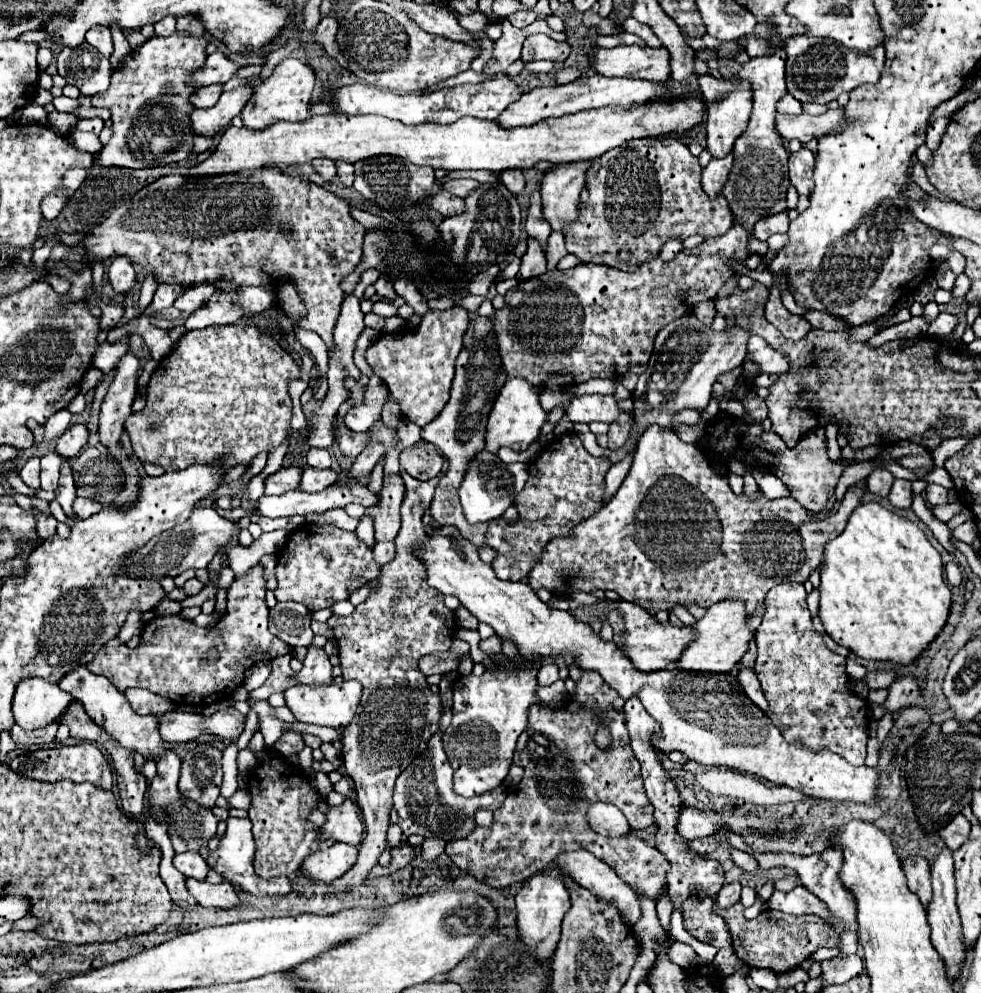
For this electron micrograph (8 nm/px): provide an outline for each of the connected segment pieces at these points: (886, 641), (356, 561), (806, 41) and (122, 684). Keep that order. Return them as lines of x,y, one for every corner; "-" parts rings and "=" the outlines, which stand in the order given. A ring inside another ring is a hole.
879,502
859,504
845,530
825,544
819,566
819,618
825,632
841,646
849,648
865,660
891,660
895,664
911,664
927,644
941,632
949,606
951,590
943,578
941,554
931,546
925,532
911,520
887,510
=
303,524
299,526
277,556
277,600
295,600
305,604
311,612
331,608
333,602
347,600
349,594
363,586
363,582
375,580
379,564
373,560
373,552
357,538
355,532
347,532
335,526
=
791,36
791,40
785,42
785,52
787,52
787,90
791,96
795,96
799,102
819,102
819,104
827,104
831,100
837,100
837,96
841,92
851,92
853,88
871,82
875,84
879,80
879,72
883,70
885,64
885,48
883,44
879,44
877,48
873,48
871,52
863,52
863,54
855,54
849,48
840,45
841,48
821,48
819,44
819,54
815,56
815,38
809,36
-
815,68
821,70
821,74
815,74
=
257,562
247,574
237,576
227,591
226,612
211,628
199,628
181,616
157,616
143,626
141,644
127,648
117,636
113,636
87,668
93,674
103,674
111,684
125,692
127,688
147,688
173,702
187,702
209,706
227,698
229,690
235,692
243,682
247,666
251,668
259,660
273,660
293,648
273,636
267,628
269,609
265,604
267,582
261,576
265,568
-
209,648
219,650
217,662
207,662
205,652

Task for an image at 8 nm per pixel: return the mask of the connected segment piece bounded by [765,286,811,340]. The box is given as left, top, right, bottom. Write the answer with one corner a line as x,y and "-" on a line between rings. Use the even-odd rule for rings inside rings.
771,288
771,296
765,304
765,318
787,338
787,340
801,340
807,334
811,324
803,316
793,316
789,310
783,308
779,298
779,288

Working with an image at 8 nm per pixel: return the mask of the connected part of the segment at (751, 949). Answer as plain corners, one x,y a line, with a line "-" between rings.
717,902
713,904
715,912
727,922
731,938
733,938
733,948
739,960
743,960
751,968
771,968
777,974
789,972
791,968
797,968
805,958
809,958
819,946
837,946
837,936
835,932
825,924
815,914
807,916
791,916
783,914
779,910
763,910
757,918
747,920
743,916
743,904
737,902
729,908
719,908

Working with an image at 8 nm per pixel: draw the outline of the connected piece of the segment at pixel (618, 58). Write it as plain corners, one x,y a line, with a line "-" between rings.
617,46
611,50
595,50
595,70
603,76
623,76
639,80
669,80
671,76
671,54
667,48
639,48
639,46

